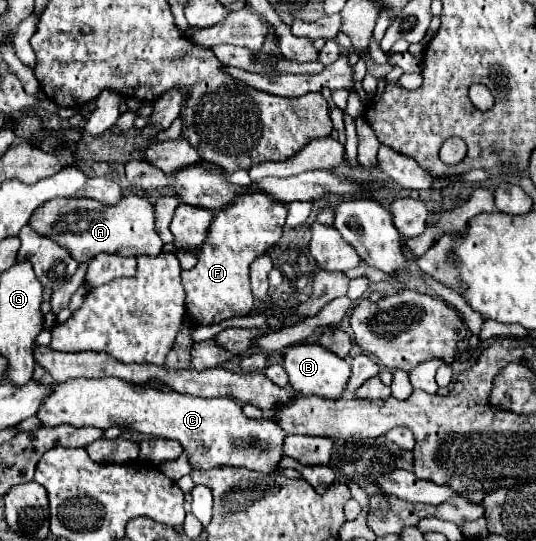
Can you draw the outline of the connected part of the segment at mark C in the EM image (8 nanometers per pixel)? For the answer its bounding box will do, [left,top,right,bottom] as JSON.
[36,377,286,473]

